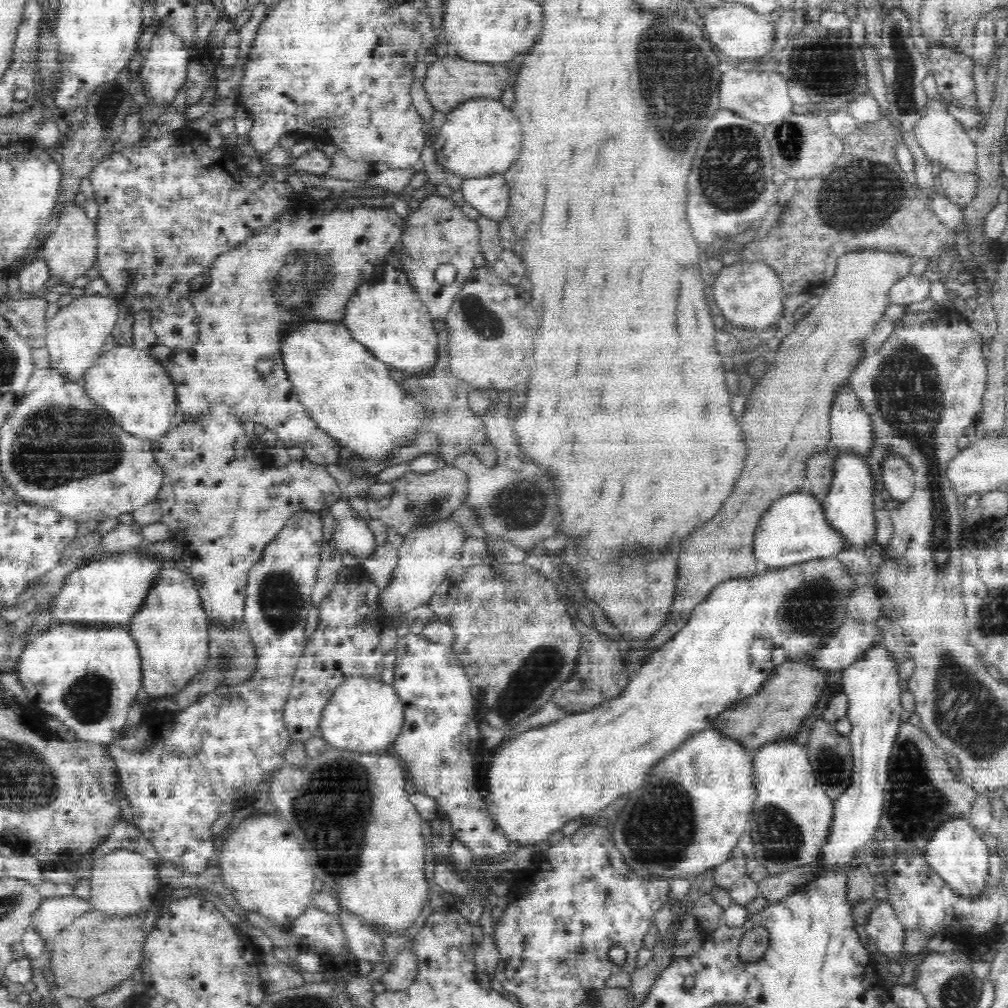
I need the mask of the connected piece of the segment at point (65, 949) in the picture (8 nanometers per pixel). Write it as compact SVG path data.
M96 908L82 912L56 936L52 948L52 972L62 995L90 999L110 991L130 979L142 961L144 934L143 913L106 916Z

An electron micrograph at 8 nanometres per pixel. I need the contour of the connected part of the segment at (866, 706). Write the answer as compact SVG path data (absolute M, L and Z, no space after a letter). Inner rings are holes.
M878 645L854 664L842 670L841 691L849 700L847 717L852 723L852 729L848 737L854 764L851 786L834 801L831 835L822 848L821 858L827 864L835 864L839 868L846 866L854 850L866 844L878 828L878 820L882 814L884 788L889 779L889 760L902 724L900 721L901 689L898 681L897 664L884 645Z

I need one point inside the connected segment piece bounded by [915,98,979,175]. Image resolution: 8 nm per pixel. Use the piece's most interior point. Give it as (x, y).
(943, 137)

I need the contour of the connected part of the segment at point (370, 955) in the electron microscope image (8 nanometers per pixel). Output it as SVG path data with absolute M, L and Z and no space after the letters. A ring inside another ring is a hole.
M340 910L343 933L349 951L356 960L364 960L374 966L383 961L386 954L384 938L368 929L358 918L353 918L348 913Z

